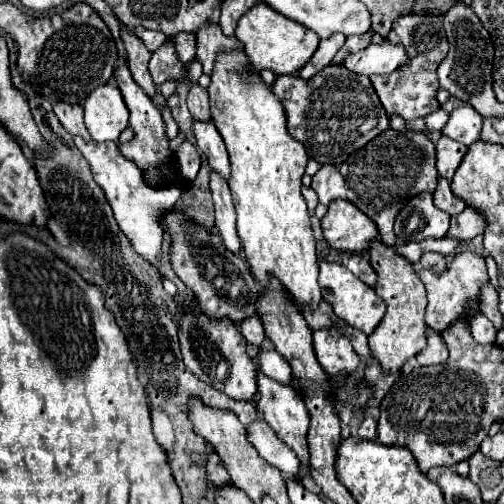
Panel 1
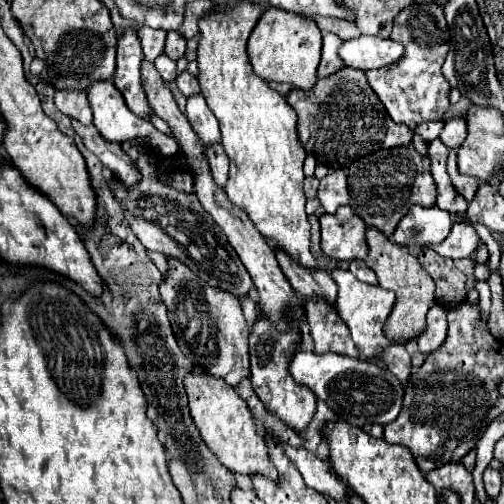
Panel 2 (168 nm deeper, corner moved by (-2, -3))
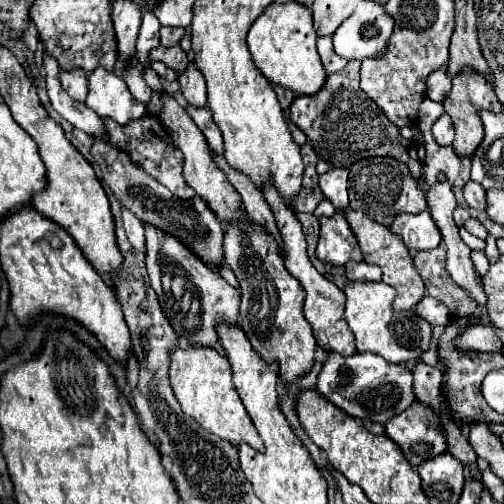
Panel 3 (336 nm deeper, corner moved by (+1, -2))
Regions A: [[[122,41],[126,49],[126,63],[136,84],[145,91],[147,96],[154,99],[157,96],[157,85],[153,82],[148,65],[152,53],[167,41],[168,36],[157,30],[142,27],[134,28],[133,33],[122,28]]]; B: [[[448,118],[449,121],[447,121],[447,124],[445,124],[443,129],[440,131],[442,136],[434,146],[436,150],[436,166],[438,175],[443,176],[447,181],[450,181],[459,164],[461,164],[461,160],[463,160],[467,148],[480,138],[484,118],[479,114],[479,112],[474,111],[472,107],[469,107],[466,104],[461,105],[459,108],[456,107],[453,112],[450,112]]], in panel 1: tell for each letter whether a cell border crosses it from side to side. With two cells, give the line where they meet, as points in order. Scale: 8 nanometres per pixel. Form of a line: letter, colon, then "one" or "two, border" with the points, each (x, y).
A: two, border (133, 32), (142, 43), (152, 52)
B: two, border (442, 135), (444, 134), (468, 146)

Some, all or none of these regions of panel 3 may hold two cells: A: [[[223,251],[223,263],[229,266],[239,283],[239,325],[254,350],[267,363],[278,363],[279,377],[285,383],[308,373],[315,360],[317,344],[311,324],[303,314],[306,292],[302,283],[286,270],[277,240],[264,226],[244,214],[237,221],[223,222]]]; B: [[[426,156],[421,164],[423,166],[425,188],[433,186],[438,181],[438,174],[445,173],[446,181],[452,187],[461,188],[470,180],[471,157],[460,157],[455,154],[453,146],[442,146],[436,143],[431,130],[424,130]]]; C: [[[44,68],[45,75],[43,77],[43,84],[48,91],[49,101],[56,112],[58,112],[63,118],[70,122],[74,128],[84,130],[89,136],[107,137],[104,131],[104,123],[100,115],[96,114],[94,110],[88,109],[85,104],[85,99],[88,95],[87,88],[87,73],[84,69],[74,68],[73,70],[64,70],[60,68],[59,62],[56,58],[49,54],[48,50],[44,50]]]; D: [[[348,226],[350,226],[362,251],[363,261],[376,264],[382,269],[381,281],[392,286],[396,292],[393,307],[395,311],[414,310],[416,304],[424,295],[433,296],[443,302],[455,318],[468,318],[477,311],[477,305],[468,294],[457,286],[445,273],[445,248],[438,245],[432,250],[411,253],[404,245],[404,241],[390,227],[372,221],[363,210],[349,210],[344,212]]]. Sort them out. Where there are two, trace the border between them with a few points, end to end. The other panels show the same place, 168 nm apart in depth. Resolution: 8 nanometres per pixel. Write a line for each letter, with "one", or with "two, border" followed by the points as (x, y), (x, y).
A: one
B: one
C: two, border (61, 69), (58, 73), (61, 87), (72, 98), (84, 103)
D: two, border (412, 254), (412, 265), (423, 281), (426, 294)

